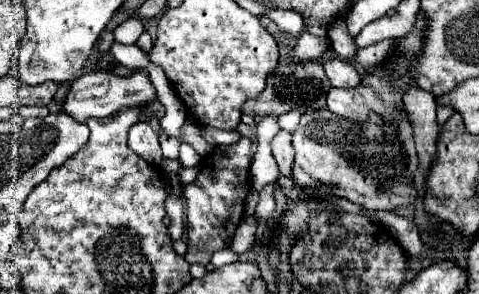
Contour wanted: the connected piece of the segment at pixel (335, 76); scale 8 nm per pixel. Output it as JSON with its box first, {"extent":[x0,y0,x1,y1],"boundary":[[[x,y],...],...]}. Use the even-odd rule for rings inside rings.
{"extent":[324,58,362,88],"boundary":[[[330,58],[324,62],[324,70],[334,88],[356,88],[362,82],[360,72],[348,60]]]}

